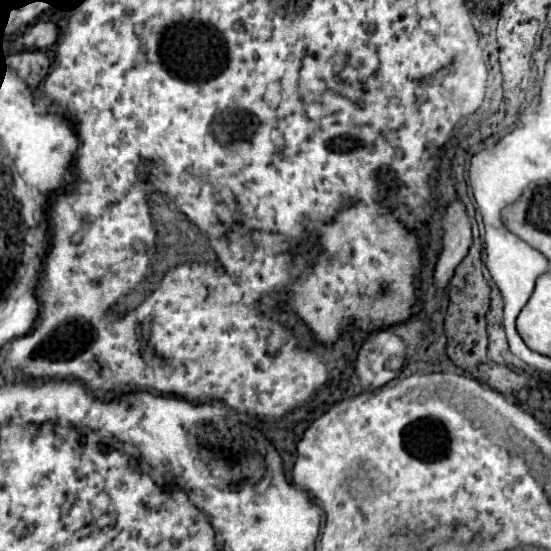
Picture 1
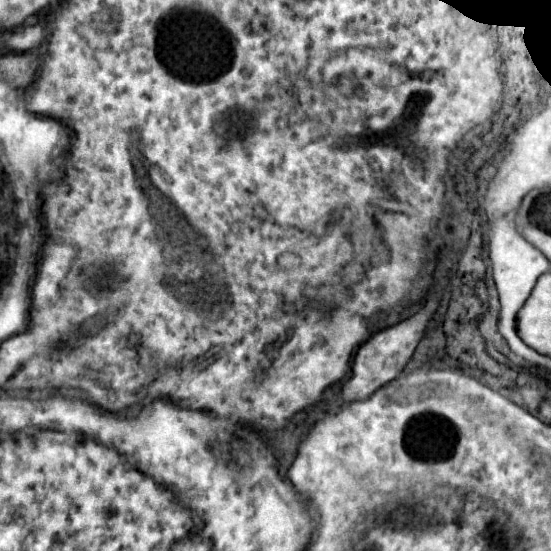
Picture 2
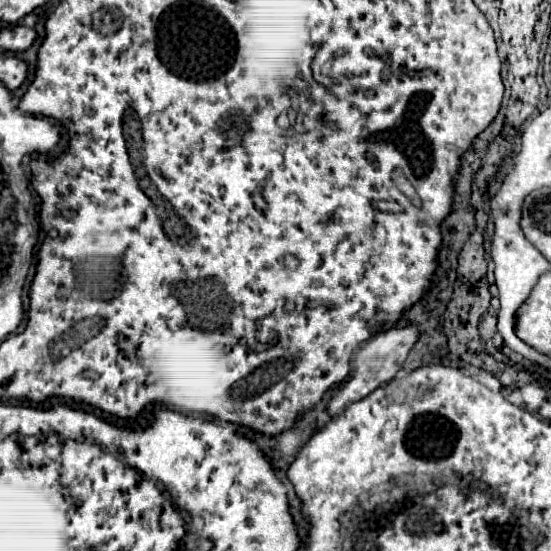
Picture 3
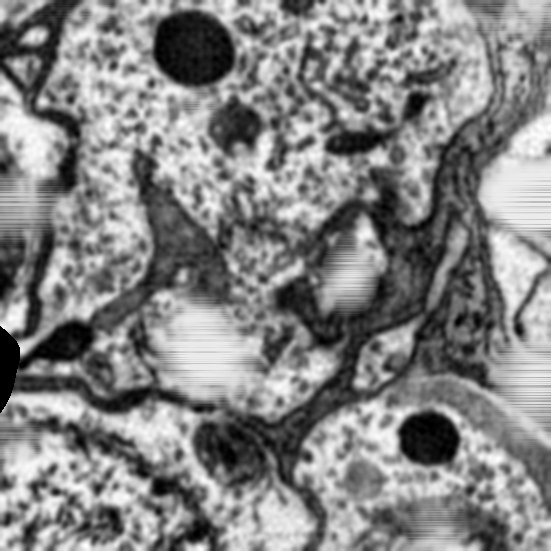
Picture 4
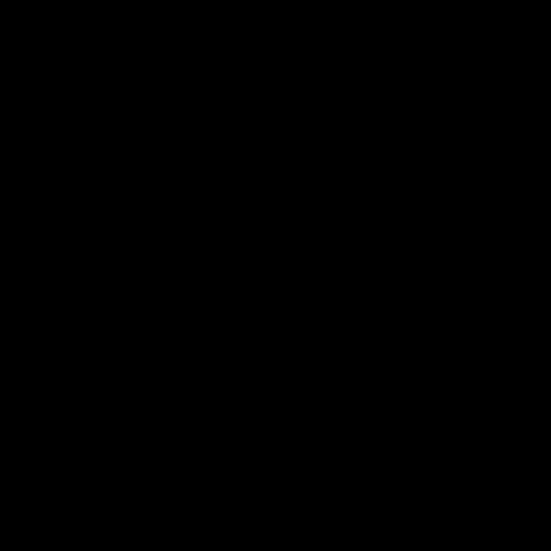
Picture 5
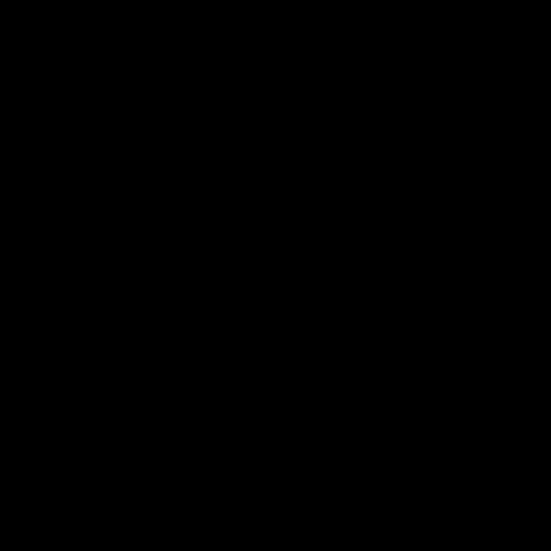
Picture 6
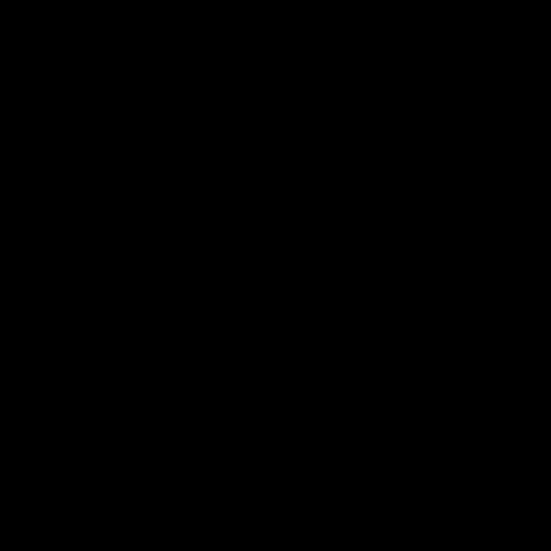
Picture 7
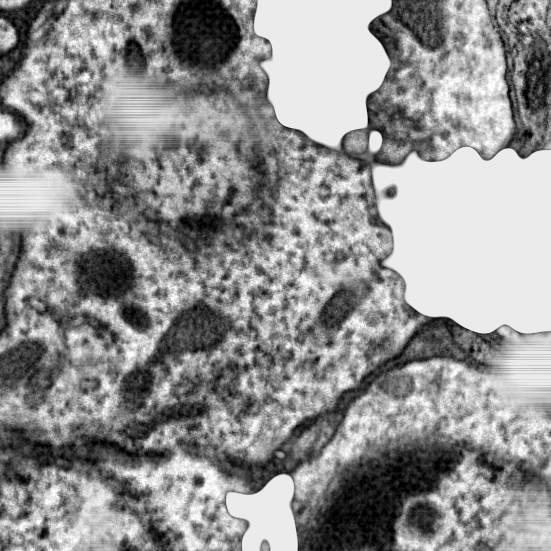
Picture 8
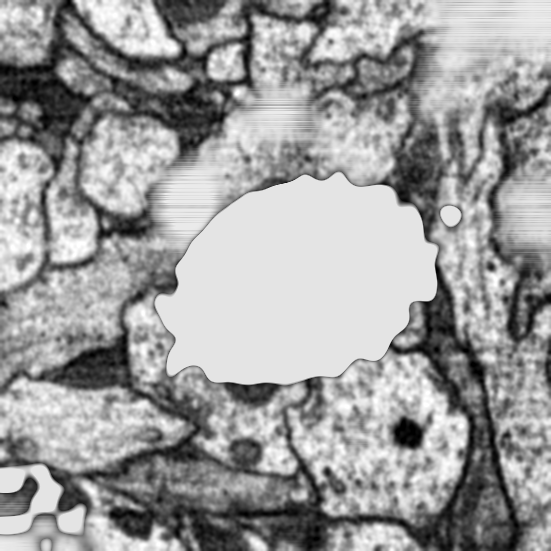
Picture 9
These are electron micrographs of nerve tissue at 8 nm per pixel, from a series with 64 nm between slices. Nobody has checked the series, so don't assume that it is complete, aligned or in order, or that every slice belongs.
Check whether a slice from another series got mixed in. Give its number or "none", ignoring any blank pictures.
9

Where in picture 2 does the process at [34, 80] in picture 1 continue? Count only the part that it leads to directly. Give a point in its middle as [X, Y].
[20, 69]

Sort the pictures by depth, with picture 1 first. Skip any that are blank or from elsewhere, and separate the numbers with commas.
1, 4, 2, 3, 8

